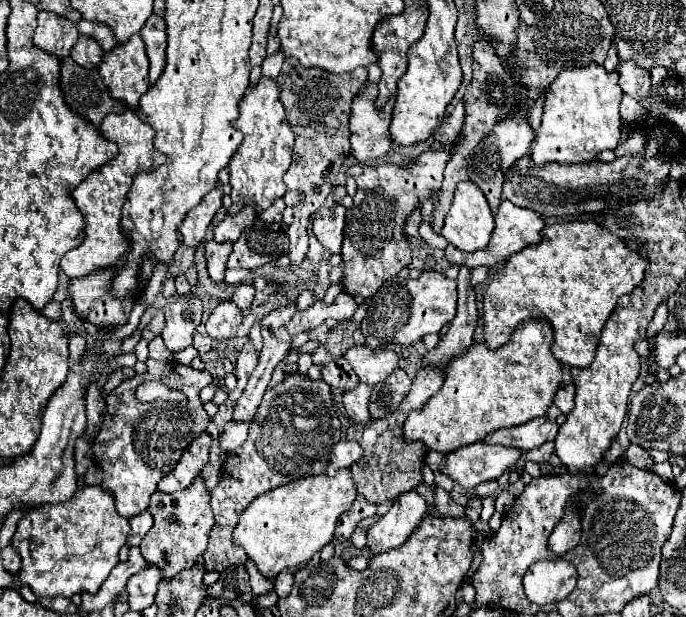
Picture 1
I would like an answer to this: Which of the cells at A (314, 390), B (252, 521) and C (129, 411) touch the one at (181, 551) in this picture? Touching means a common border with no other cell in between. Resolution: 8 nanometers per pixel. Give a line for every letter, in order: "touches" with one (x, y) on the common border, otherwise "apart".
A: touches (213, 521)
B: apart
C: touches (150, 499)

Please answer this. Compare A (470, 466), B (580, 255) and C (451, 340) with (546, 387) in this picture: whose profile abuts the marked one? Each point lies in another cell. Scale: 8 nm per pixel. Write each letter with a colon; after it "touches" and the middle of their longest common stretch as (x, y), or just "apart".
A: touches (463, 446)
B: touches (516, 329)
C: touches (459, 356)

